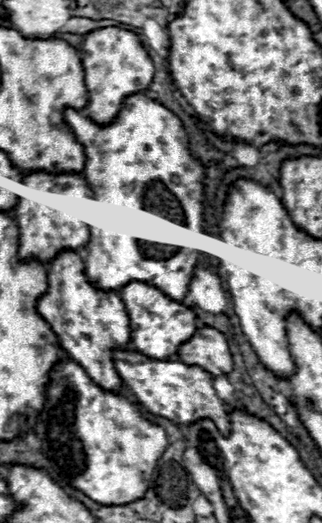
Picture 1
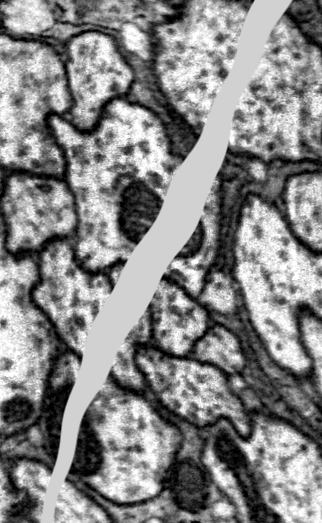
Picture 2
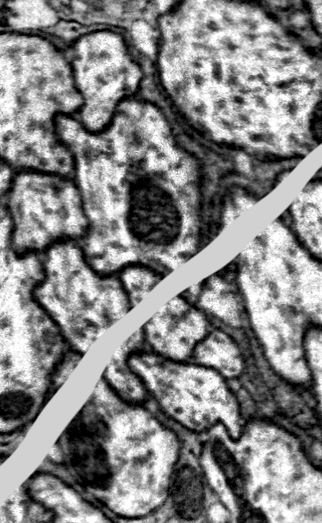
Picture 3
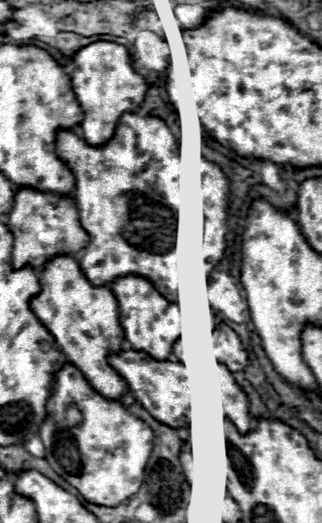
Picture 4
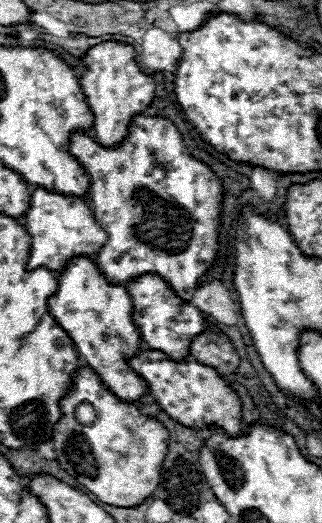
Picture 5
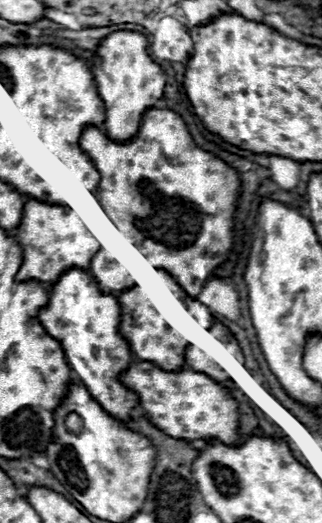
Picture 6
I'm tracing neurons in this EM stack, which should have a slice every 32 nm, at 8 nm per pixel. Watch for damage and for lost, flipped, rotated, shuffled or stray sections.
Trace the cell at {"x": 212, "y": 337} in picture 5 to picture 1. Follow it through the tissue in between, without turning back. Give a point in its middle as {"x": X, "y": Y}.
{"x": 208, "y": 348}

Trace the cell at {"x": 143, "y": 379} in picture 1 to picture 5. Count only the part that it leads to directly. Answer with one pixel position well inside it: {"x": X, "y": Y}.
{"x": 195, "y": 396}

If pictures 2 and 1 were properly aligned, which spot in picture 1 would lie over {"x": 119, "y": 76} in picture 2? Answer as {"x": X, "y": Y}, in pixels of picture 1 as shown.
{"x": 143, "y": 73}

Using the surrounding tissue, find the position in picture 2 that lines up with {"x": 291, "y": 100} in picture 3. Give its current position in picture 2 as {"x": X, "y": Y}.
{"x": 307, "y": 108}

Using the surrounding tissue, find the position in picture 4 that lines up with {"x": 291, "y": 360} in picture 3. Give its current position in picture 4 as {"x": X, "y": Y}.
{"x": 288, "y": 352}

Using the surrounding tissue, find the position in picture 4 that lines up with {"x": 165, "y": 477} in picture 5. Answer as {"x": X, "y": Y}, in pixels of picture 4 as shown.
{"x": 150, "y": 479}

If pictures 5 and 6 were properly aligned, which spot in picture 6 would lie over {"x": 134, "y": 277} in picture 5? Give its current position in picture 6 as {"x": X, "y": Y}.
{"x": 126, "y": 284}

